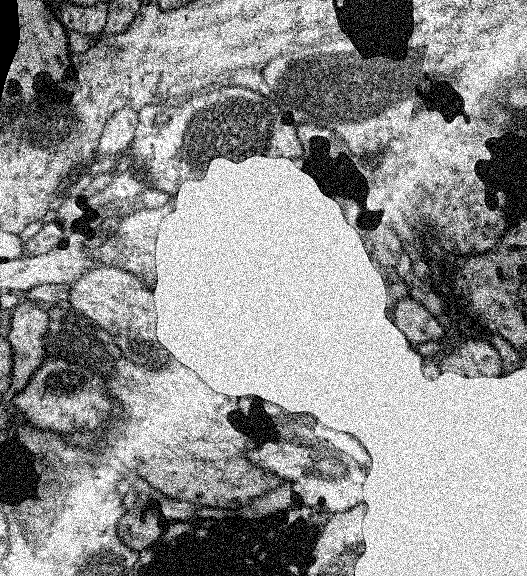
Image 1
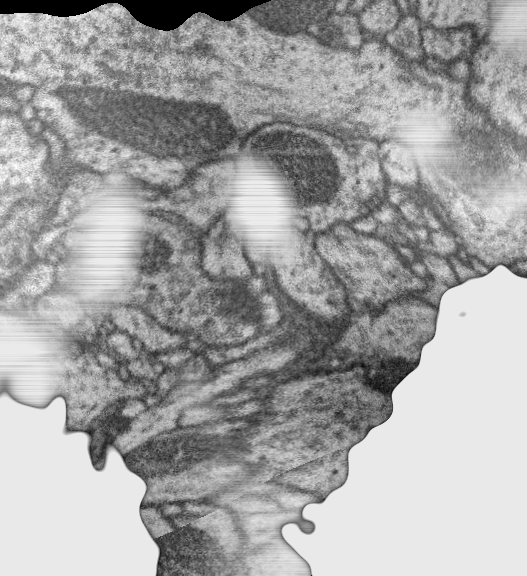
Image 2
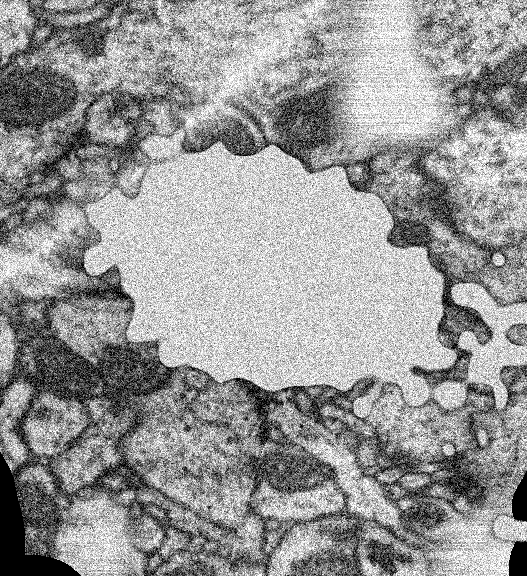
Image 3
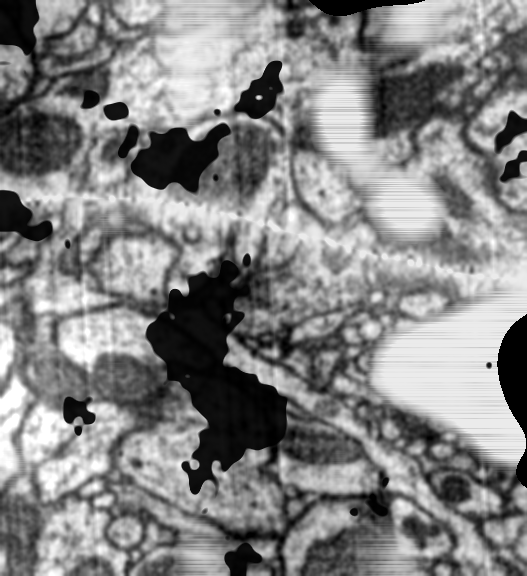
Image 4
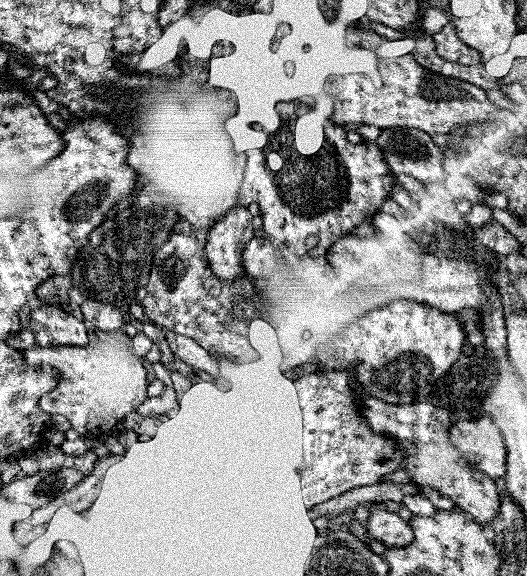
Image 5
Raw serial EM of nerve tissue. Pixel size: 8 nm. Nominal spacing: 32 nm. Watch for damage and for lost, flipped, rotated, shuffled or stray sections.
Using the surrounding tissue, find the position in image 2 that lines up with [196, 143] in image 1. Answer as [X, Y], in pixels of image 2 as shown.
[324, 172]

